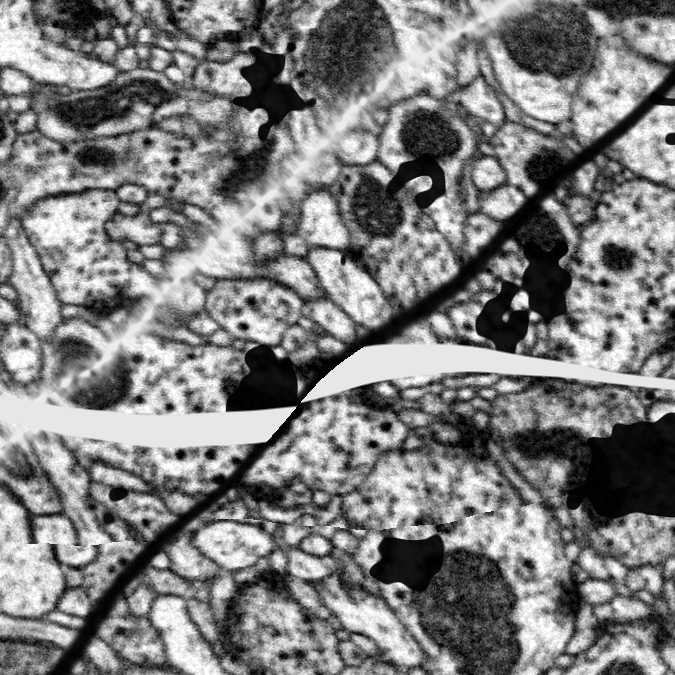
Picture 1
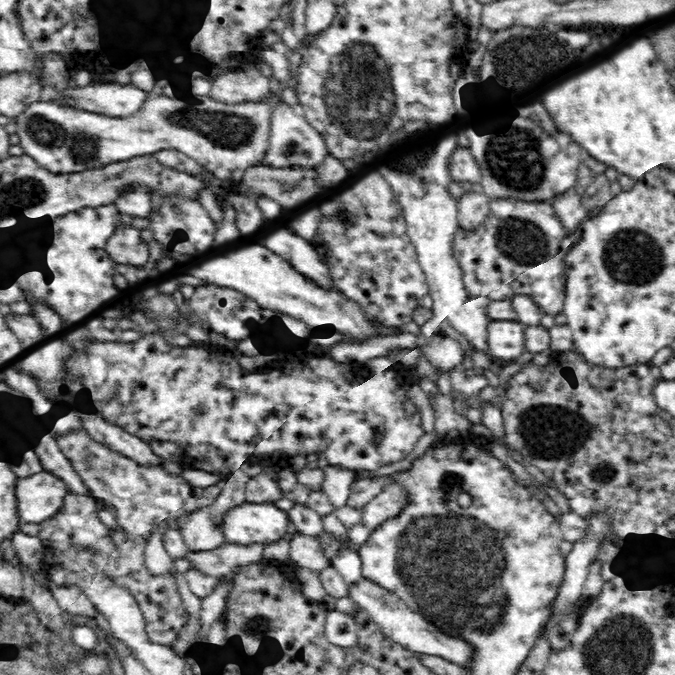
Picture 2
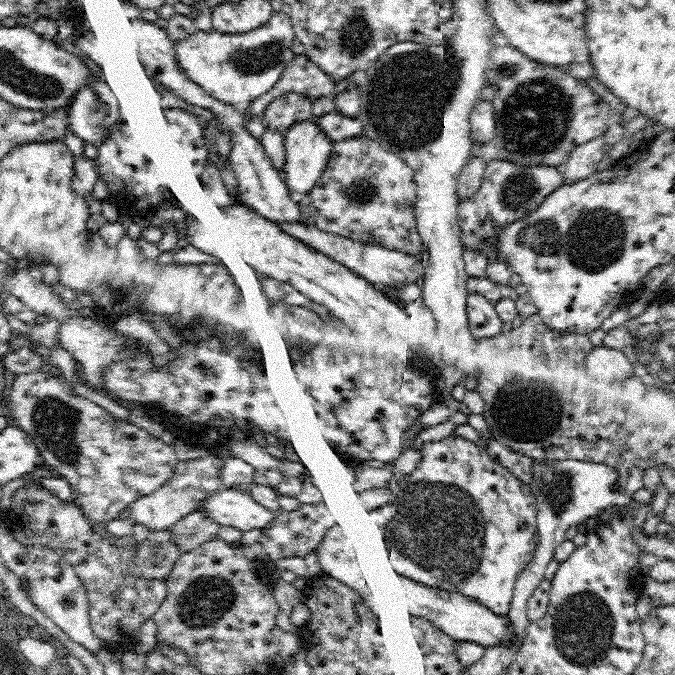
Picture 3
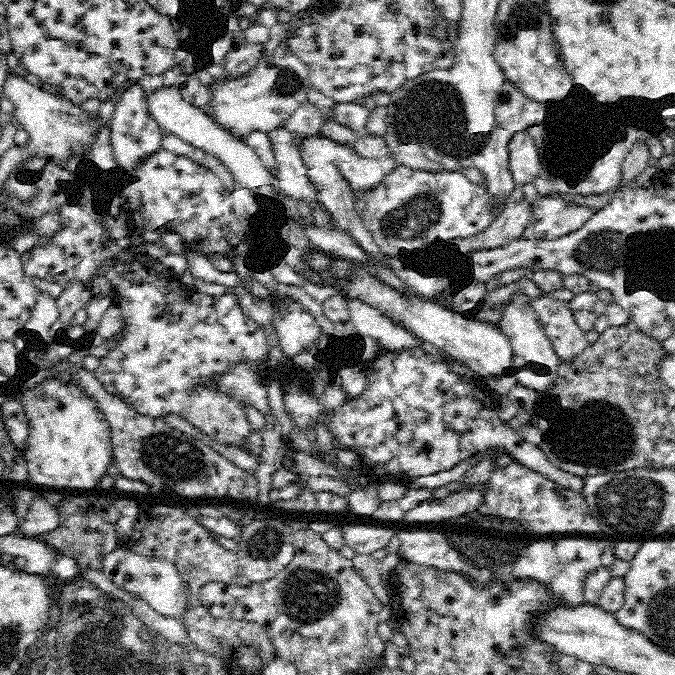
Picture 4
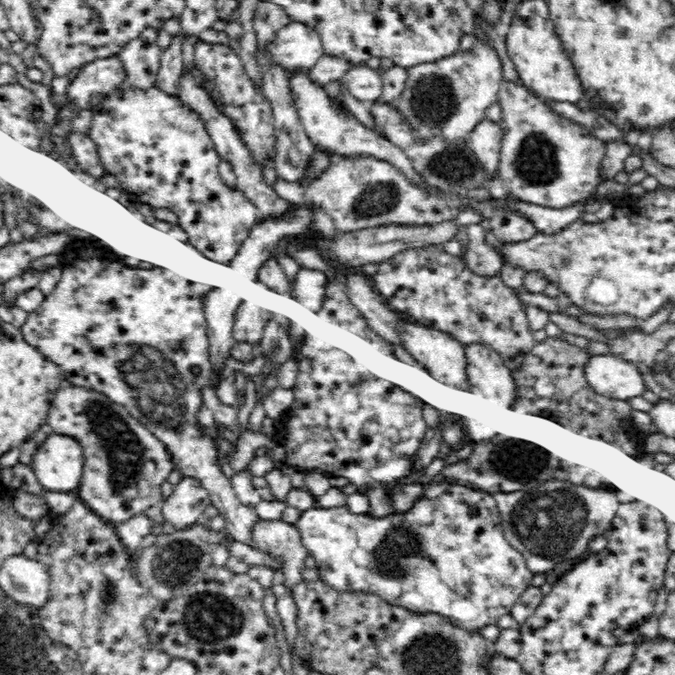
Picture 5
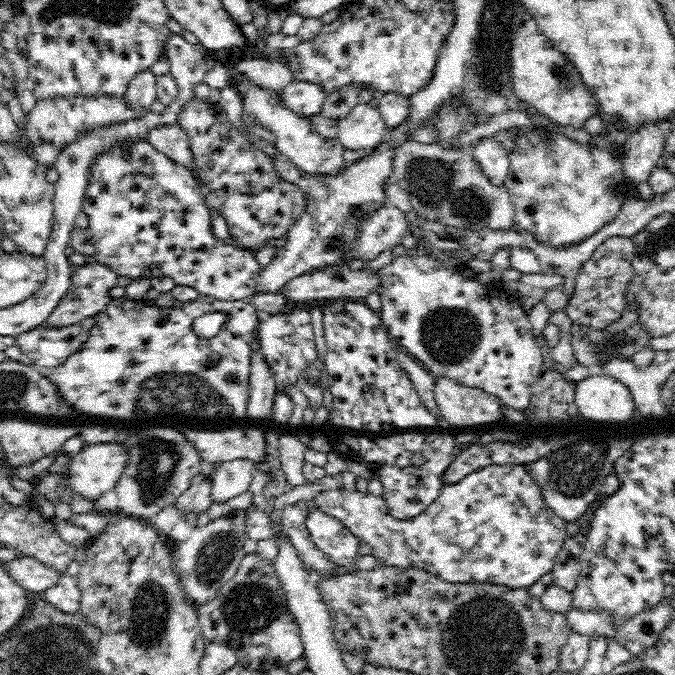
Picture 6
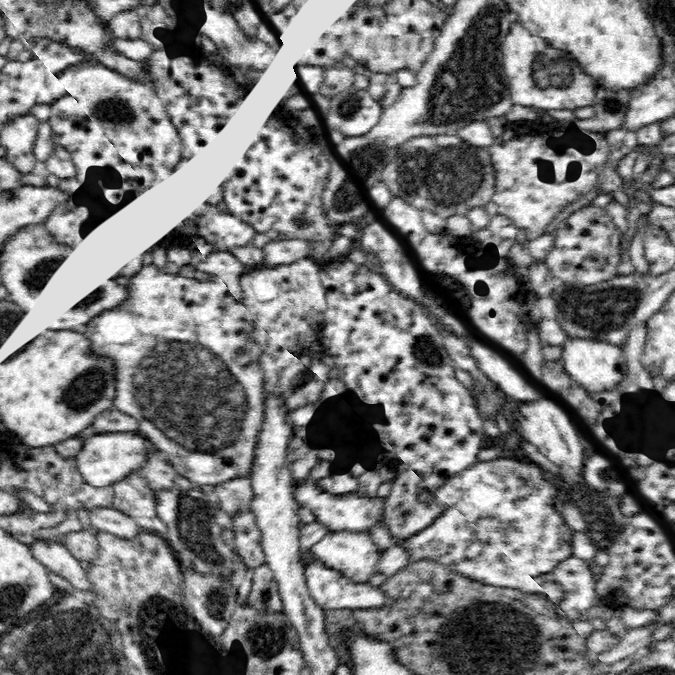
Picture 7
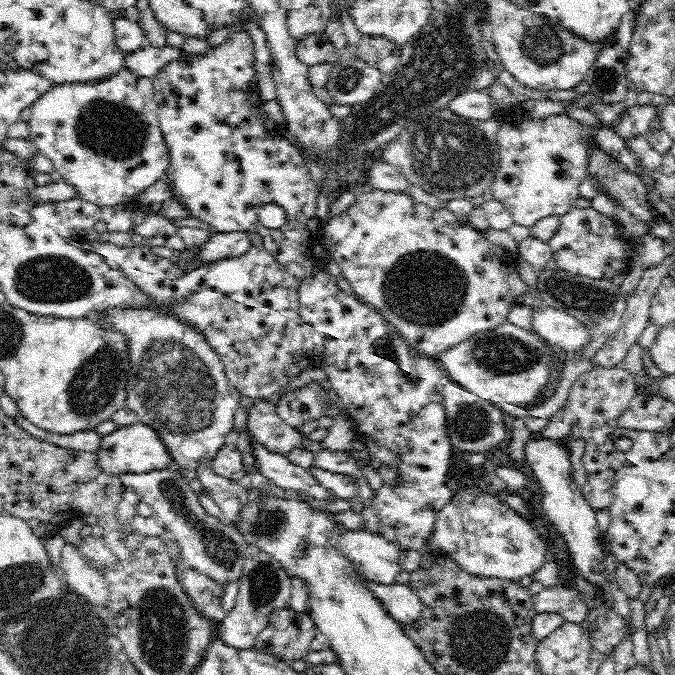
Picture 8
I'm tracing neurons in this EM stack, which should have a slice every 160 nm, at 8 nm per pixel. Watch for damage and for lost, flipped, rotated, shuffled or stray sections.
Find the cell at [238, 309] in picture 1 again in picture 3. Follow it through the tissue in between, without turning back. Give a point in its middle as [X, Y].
[208, 290]

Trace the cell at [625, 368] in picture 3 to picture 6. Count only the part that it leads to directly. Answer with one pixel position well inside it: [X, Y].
[598, 396]

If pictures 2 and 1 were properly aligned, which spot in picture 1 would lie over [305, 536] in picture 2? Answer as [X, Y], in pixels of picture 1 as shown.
[305, 551]

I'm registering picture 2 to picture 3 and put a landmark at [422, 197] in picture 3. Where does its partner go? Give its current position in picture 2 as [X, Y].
[425, 217]

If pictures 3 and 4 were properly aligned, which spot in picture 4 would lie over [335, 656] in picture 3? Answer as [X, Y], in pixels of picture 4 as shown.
[430, 651]

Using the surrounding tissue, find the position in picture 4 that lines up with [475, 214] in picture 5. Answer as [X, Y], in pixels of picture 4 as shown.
[514, 209]

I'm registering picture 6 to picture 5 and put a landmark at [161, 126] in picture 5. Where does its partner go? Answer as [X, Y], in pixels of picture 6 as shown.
[160, 199]

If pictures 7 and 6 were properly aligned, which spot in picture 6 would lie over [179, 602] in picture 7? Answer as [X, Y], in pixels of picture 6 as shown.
[168, 584]

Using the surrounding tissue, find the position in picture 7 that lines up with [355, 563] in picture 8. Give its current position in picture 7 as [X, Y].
[354, 567]

